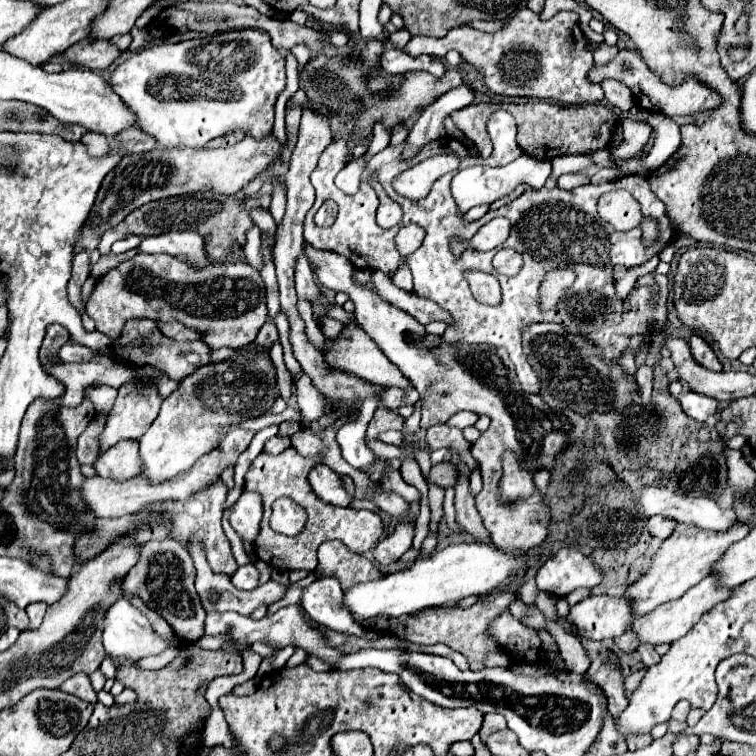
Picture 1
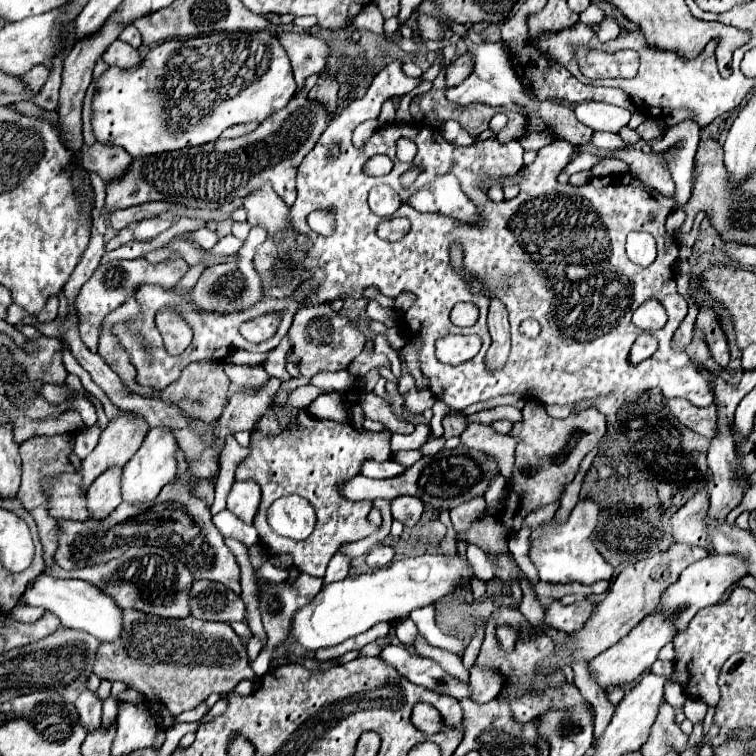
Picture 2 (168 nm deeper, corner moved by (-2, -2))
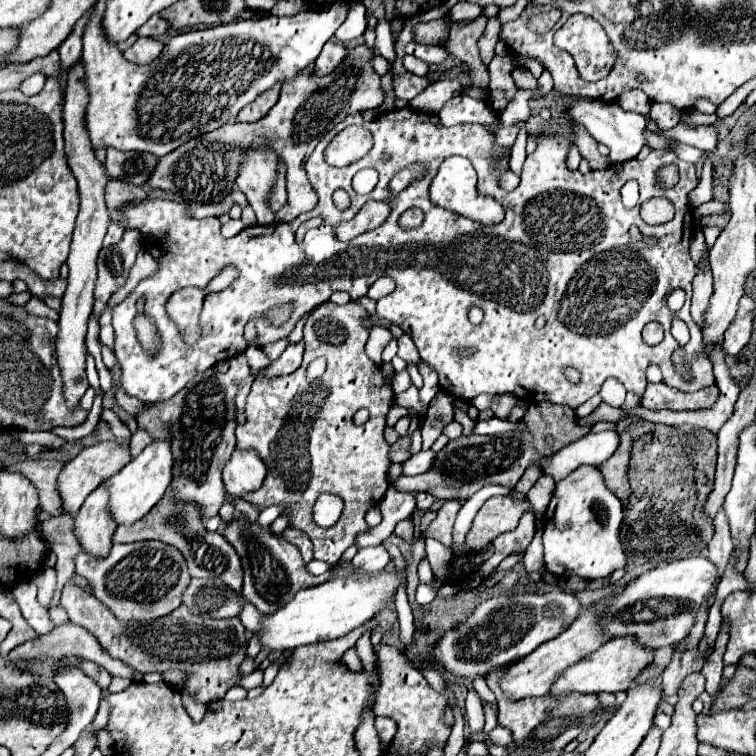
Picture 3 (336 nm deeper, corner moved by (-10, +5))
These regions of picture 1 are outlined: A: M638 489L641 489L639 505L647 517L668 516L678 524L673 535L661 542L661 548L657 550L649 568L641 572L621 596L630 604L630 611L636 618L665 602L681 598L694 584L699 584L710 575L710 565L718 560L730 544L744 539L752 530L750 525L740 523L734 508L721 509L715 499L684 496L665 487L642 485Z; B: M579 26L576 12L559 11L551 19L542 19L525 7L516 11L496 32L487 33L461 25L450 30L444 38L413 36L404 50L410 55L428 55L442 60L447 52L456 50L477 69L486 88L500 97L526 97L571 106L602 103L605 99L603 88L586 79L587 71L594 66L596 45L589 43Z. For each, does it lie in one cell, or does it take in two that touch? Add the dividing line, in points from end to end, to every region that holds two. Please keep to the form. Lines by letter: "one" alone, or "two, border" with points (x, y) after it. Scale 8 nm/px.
A: two, border (678, 523), (686, 522), (702, 529), (713, 531), (725, 531), (739, 523)
B: one

